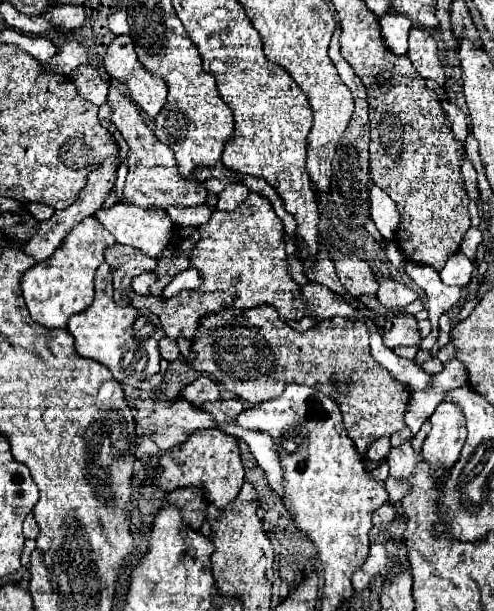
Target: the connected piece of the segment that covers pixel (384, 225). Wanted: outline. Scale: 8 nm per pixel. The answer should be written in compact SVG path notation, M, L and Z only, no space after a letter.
M378 186L370 188L370 214L380 234L386 240L394 240L394 232L396 232L400 216L398 216L394 200L386 192L382 192Z

